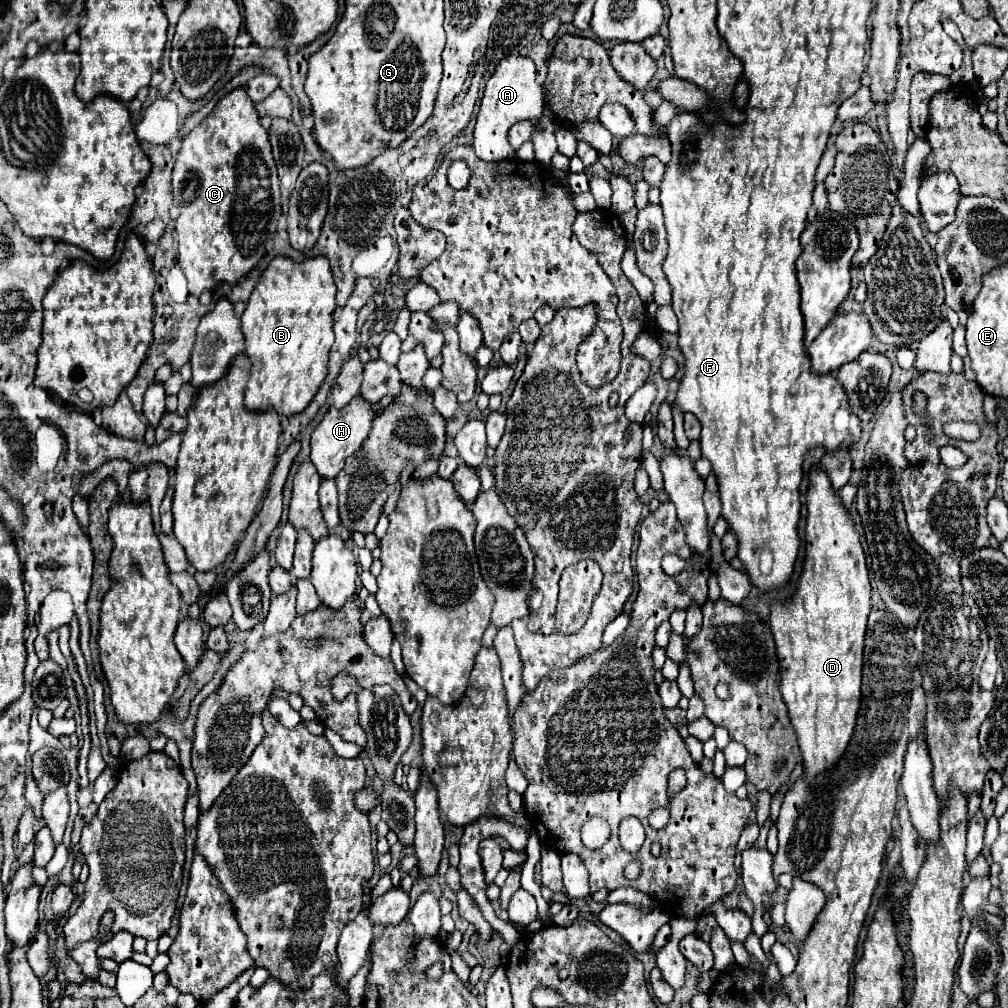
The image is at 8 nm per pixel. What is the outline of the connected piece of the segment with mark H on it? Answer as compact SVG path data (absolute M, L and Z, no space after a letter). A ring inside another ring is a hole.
M357 394L357 398L353 398L353 402L349 402L349 406L343 406L341 410L333 406L327 410L321 424L311 436L311 462L315 464L321 478L335 478L343 470L345 460L363 446L365 438L369 438L373 416L377 414L371 408L371 402L365 400L361 394Z

